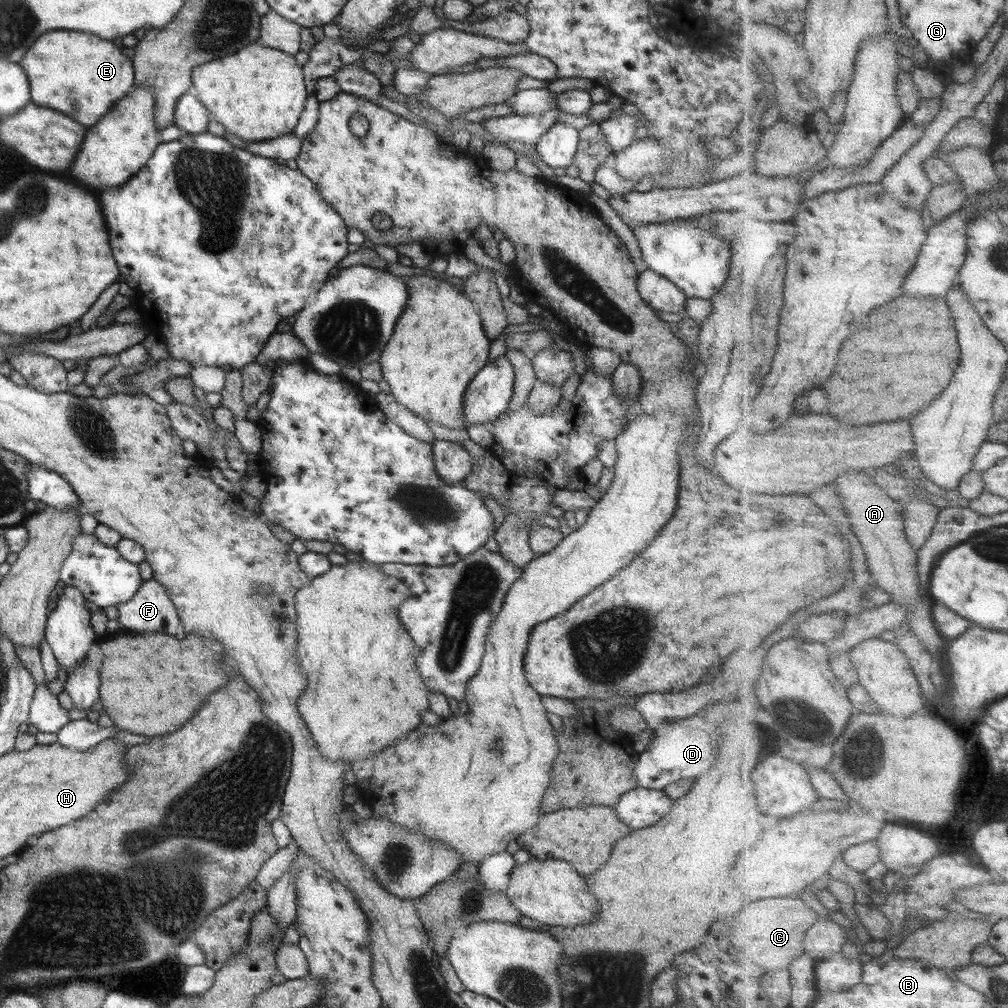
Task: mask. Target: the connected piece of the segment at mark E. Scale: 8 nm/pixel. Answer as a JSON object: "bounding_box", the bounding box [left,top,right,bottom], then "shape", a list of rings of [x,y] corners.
{"bounding_box":[19,30,135,127],"shape":[[[50,30],[32,42],[24,54],[19,66],[24,69],[32,90],[32,102],[38,106],[54,108],[58,112],[68,114],[76,122],[86,127],[94,126],[104,114],[112,110],[112,106],[124,98],[135,86],[135,72],[132,60],[123,54],[121,48],[113,41],[104,40],[100,36],[74,30]]]}

